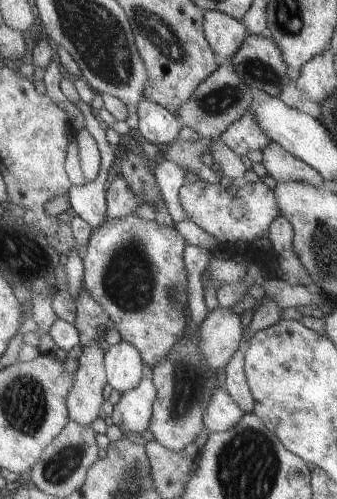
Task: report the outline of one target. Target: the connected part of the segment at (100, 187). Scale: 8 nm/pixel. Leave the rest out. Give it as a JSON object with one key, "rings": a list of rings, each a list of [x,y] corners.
{"rings":[[[82,99],[76,103],[76,107],[80,109],[82,117],[84,117],[84,129],[88,129],[92,133],[92,137],[98,143],[100,149],[100,171],[98,171],[98,179],[92,183],[86,183],[84,187],[72,187],[72,191],[68,193],[68,201],[74,209],[74,213],[84,219],[92,229],[100,229],[106,219],[108,219],[108,191],[106,191],[106,181],[110,177],[110,167],[114,157],[120,153],[118,149],[114,149],[108,141],[106,141],[106,129],[102,129],[102,123],[98,123],[92,113],[90,113],[90,105],[86,105]]]}

